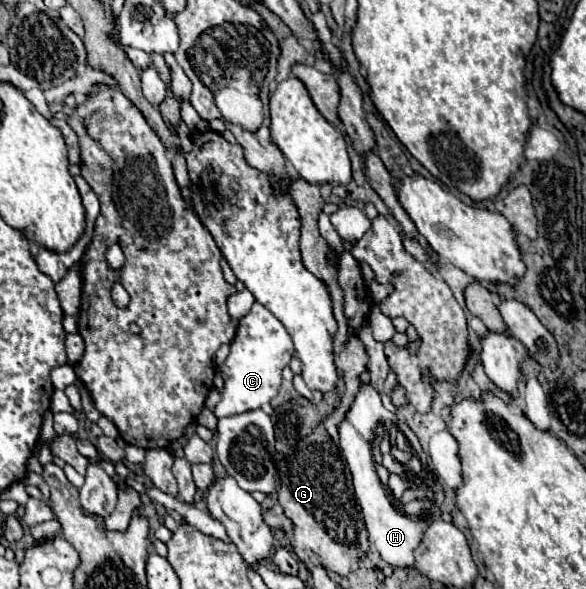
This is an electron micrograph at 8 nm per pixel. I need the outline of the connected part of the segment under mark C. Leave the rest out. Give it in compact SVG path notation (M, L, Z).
M254 302L252 310L240 320L236 336L230 342L230 354L220 366L224 376L224 392L218 406L214 408L214 414L232 416L268 406L280 390L282 370L288 366L292 354L294 346L284 326L262 304Z

